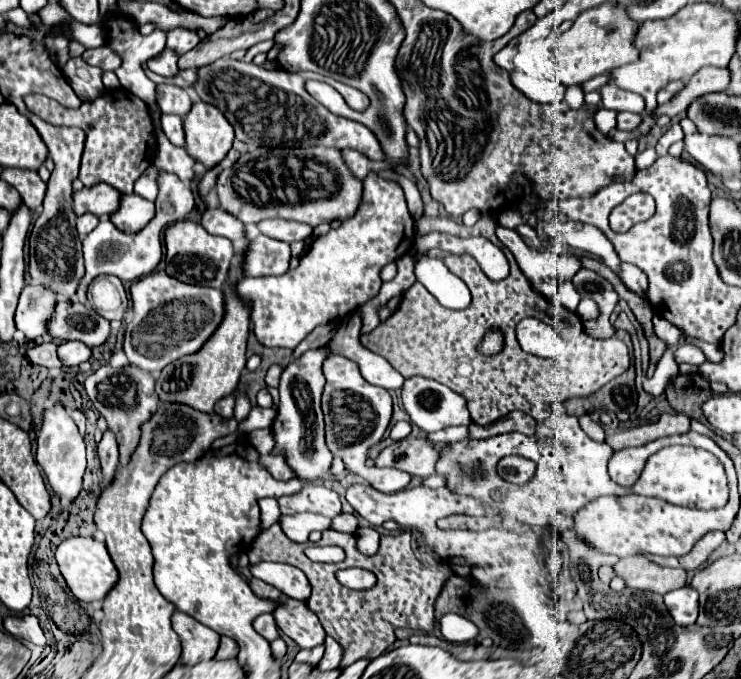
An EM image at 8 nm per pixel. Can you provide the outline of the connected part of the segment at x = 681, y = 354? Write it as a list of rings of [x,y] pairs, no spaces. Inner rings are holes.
[[[684,345],[684,347],[680,347],[680,349],[676,351],[676,361],[678,361],[678,363],[702,365],[702,363],[706,363],[708,359],[706,359],[706,355],[704,355],[704,351],[702,351],[700,347],[696,347],[696,345]]]

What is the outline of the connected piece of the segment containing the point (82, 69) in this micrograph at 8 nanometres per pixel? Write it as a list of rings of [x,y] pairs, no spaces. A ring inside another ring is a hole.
[[[74,57],[66,63],[64,75],[70,83],[70,87],[76,91],[80,101],[94,101],[104,93],[102,85],[102,69],[96,69],[94,65],[84,63],[82,57]]]

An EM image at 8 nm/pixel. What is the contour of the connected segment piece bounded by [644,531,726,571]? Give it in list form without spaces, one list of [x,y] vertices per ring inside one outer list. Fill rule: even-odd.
[[[716,531],[716,533],[706,533],[704,537],[700,537],[700,541],[696,541],[696,545],[692,547],[692,553],[686,553],[684,557],[652,557],[650,553],[644,553],[644,557],[648,557],[652,563],[668,563],[668,567],[682,567],[686,571],[690,569],[698,569],[706,563],[708,555],[724,541],[724,533]]]

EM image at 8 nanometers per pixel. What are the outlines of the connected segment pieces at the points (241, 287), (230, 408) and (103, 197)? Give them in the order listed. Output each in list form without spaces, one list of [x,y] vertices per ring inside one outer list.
[[[368,173],[364,179],[364,197],[358,213],[368,215],[354,215],[338,229],[316,237],[296,269],[284,275],[236,281],[234,289],[240,301],[252,303],[250,321],[260,345],[296,349],[314,327],[344,319],[378,294],[382,267],[402,257],[414,243],[414,219],[406,207],[402,187],[396,181],[376,177],[376,173]]]
[[[224,397],[222,401],[216,403],[216,413],[220,415],[220,419],[228,421],[230,417],[234,417],[234,397]]]
[[[98,183],[94,187],[84,187],[74,193],[74,211],[76,215],[94,213],[98,217],[110,217],[120,207],[120,191],[112,189],[108,183]]]

